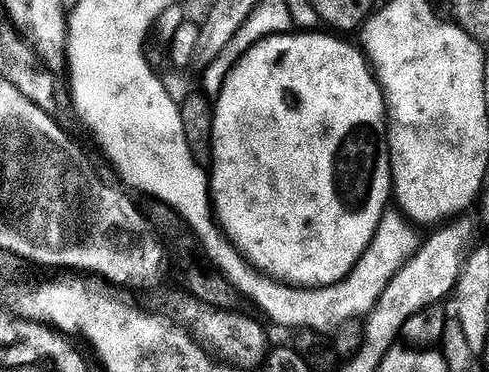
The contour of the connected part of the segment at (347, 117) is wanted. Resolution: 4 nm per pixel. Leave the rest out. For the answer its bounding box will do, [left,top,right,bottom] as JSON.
[211,31,393,290]

